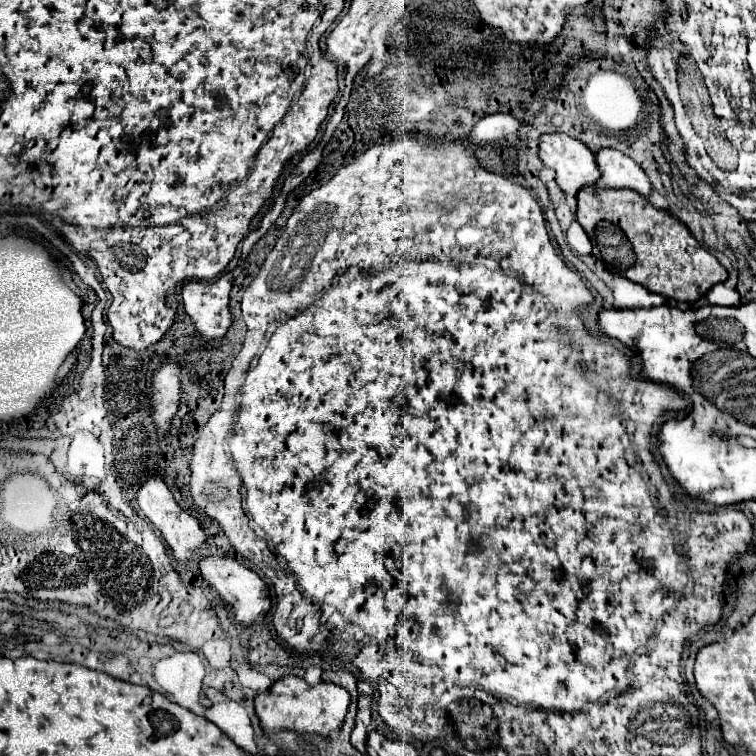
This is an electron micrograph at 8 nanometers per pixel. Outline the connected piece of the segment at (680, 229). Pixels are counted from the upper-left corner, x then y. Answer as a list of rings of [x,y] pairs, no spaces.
[[[584,187],[578,193],[578,223],[586,231],[592,241],[592,253],[596,259],[604,263],[604,267],[614,273],[622,275],[634,283],[644,285],[648,291],[662,295],[664,299],[676,299],[680,303],[694,303],[704,297],[710,287],[716,283],[726,281],[728,273],[718,263],[718,259],[702,249],[692,233],[672,215],[666,211],[656,209],[648,199],[630,191],[630,189],[598,189],[598,187]]]

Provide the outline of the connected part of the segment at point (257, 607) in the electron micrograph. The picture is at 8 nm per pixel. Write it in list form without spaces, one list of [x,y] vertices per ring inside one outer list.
[[[226,553],[208,555],[198,561],[198,567],[200,567],[202,577],[208,581],[208,585],[212,585],[220,593],[220,597],[226,599],[234,607],[236,621],[240,621],[242,625],[246,625],[246,627],[254,625],[256,617],[270,609],[270,593],[268,593],[264,581],[252,569],[244,567],[236,557],[226,555]]]

